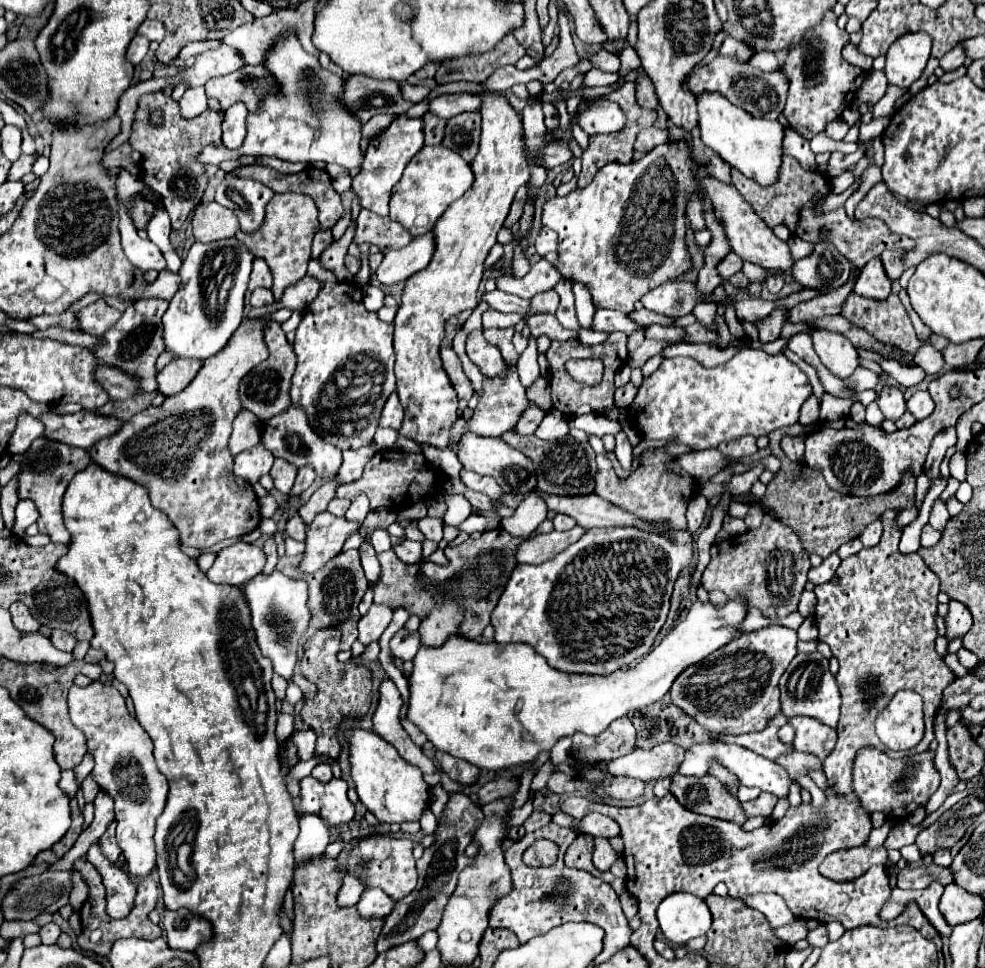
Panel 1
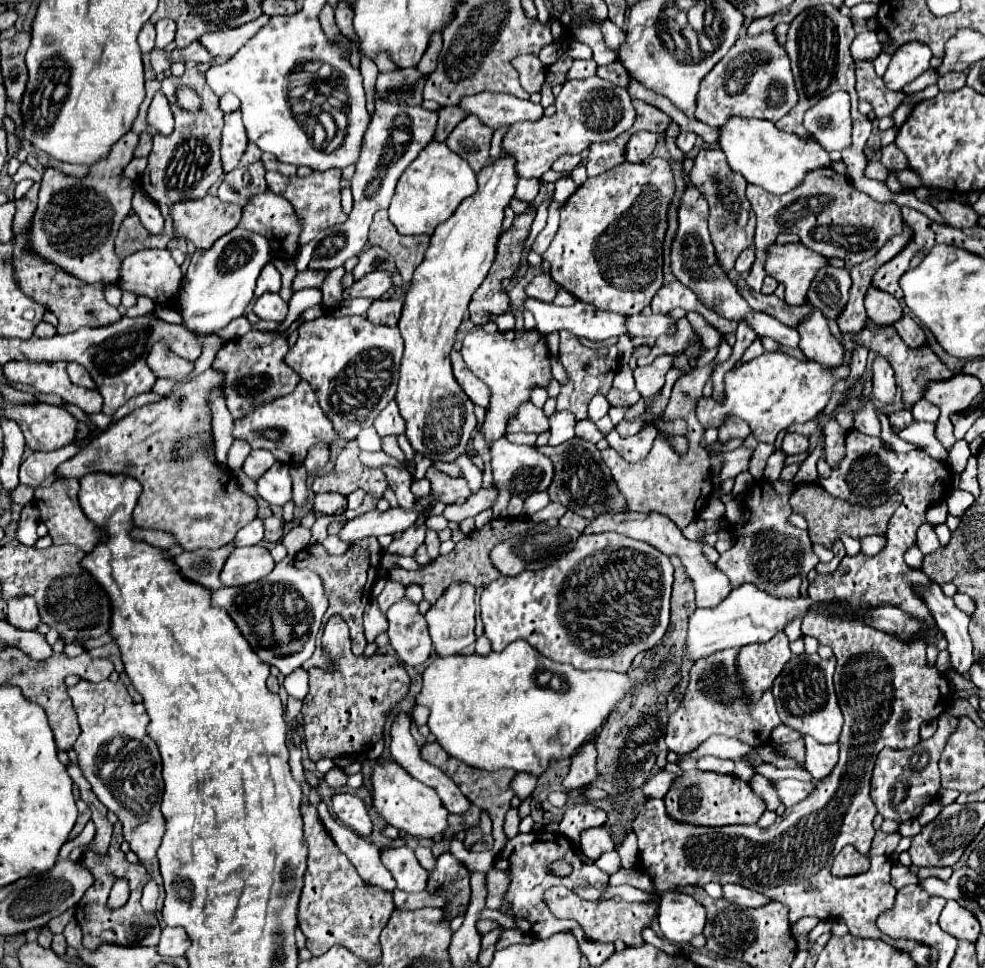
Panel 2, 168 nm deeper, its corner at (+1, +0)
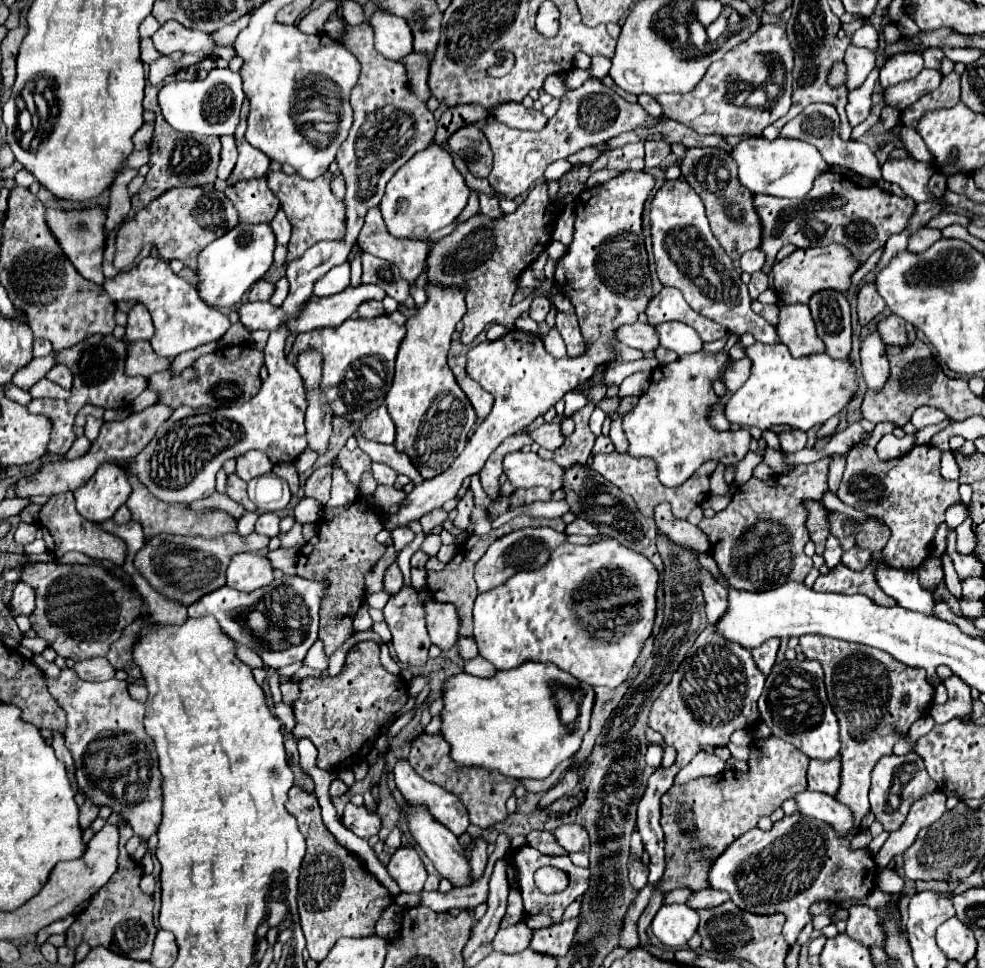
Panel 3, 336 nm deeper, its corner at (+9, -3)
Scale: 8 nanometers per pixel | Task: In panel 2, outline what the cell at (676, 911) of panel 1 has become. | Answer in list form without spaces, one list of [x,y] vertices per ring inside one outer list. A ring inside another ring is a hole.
[[[668,891],[660,897],[660,929],[664,939],[670,943],[688,943],[692,937],[700,935],[706,925],[706,909],[694,901],[694,897]]]

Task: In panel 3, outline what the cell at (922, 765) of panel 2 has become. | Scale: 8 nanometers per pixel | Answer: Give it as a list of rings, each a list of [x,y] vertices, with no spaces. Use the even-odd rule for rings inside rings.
[[[908,752],[906,756],[896,756],[896,754],[882,756],[872,770],[870,806],[872,806],[876,820],[882,822],[884,830],[888,832],[898,830],[904,824],[910,806],[922,796],[932,794],[932,792],[936,792],[936,782],[928,776],[924,760],[916,752]]]

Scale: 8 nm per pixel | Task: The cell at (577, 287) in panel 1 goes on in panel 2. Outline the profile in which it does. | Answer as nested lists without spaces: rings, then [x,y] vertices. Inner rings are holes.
[[[526,299],[524,301],[524,309],[532,311],[536,317],[536,327],[540,333],[548,335],[554,331],[570,331],[578,337],[586,337],[590,341],[602,341],[602,339],[610,339],[610,337],[620,337],[620,335],[628,335],[628,327],[626,327],[626,317],[618,315],[618,313],[608,313],[608,311],[600,311],[592,305],[586,305],[582,301],[576,301],[572,307],[556,307],[552,303],[542,303],[542,301],[534,301],[534,299]]]

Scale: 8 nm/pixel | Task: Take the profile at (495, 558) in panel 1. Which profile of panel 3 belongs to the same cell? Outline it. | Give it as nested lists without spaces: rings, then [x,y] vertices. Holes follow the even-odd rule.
[[[518,516],[510,522],[506,522],[504,526],[500,528],[492,528],[488,534],[484,536],[470,536],[466,542],[460,544],[458,548],[458,554],[446,564],[444,570],[440,572],[428,572],[428,578],[426,578],[426,588],[430,590],[432,598],[436,602],[450,602],[450,604],[456,604],[456,608],[460,608],[460,618],[462,618],[462,628],[460,628],[460,634],[466,636],[466,638],[472,638],[472,604],[474,604],[474,598],[478,594],[478,588],[476,588],[476,582],[474,582],[474,564],[480,560],[480,556],[488,550],[488,546],[502,538],[504,534],[510,534],[514,532],[516,528],[526,528],[526,526],[550,526],[558,532],[562,532],[566,528],[566,524],[562,522],[562,518],[554,518],[554,520],[546,520],[546,518],[528,518],[528,516]]]

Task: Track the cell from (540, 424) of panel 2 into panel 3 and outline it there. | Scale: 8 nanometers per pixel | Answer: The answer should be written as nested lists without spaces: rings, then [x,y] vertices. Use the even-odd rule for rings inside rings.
[[[544,422],[540,428],[534,428],[534,430],[528,432],[528,434],[530,434],[530,438],[532,438],[538,446],[548,448],[548,450],[556,450],[556,448],[564,442],[560,424],[556,424],[556,422]]]

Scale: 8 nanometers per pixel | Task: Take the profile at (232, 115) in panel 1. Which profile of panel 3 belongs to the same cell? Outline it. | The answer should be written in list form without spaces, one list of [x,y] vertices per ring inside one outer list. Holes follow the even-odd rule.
[[[220,136],[220,142],[222,142],[222,152],[220,152],[222,160],[220,160],[220,166],[218,166],[218,178],[226,180],[230,176],[230,172],[232,172],[234,164],[236,164],[238,152],[236,152],[234,136]]]

